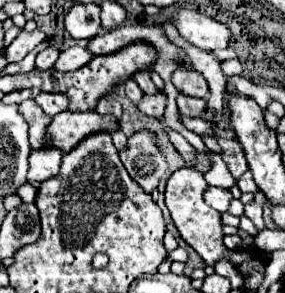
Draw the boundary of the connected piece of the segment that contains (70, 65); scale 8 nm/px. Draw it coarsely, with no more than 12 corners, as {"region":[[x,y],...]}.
{"region":[[80,46],[66,48],[54,64],[62,72],[78,70],[92,60]]}

